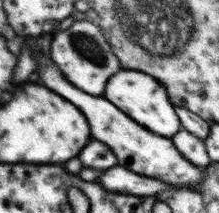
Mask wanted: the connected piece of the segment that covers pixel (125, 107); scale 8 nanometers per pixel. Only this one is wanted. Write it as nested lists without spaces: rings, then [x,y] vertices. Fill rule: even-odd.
[[[132,69],[118,73],[118,77],[114,77],[114,81],[110,81],[110,89],[106,89],[104,97],[110,103],[114,103],[120,111],[130,115],[136,123],[143,125],[159,136],[171,137],[183,129],[181,121],[178,115],[174,113],[174,107],[168,99],[166,89],[154,77],[150,77],[148,73],[138,73],[138,71],[132,71]]]

